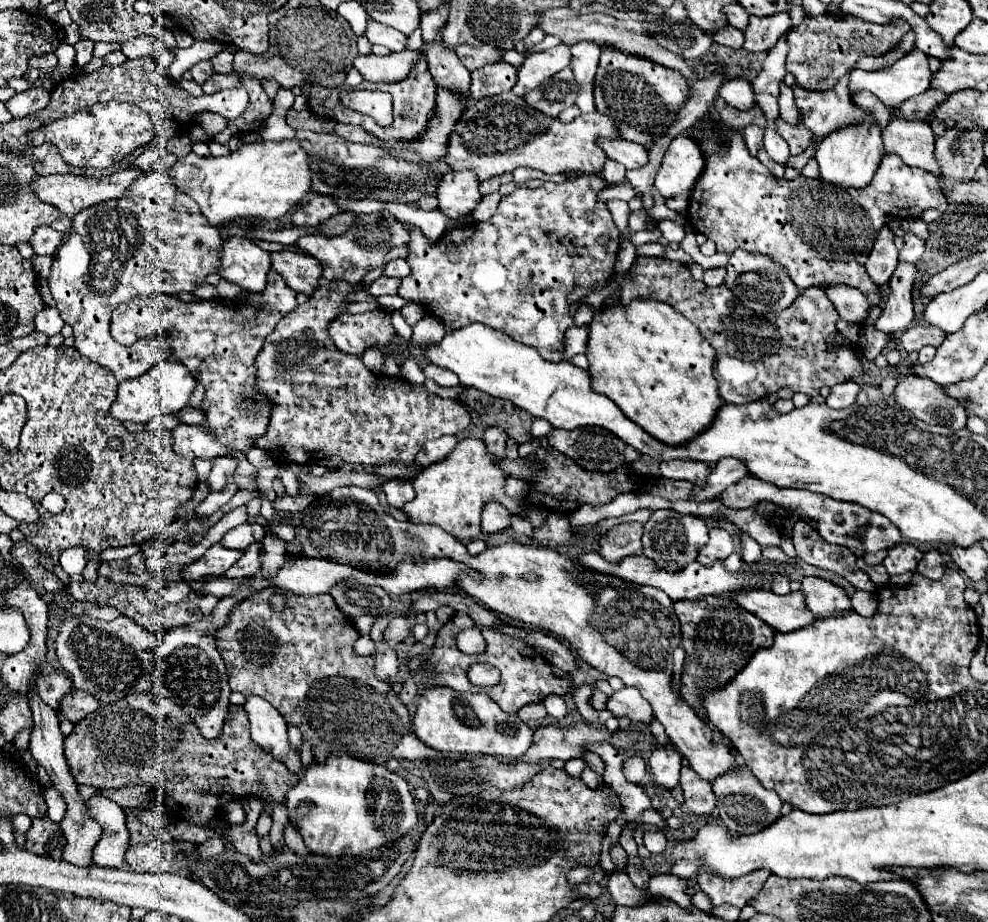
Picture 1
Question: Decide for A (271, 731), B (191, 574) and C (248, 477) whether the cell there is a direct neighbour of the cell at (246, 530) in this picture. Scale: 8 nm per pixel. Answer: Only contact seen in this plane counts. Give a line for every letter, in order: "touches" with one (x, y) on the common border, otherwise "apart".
A: apart
B: touches (229, 548)
C: apart

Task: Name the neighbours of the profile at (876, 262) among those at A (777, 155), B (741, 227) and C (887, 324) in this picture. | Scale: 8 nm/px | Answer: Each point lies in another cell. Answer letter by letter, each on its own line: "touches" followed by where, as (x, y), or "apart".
A: apart
B: touches (867, 258)
C: touches (893, 272)

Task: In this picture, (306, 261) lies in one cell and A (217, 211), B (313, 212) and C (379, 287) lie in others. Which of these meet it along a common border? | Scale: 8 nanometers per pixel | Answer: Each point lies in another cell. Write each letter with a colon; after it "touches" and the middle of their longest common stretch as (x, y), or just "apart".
A: apart
B: apart
C: apart

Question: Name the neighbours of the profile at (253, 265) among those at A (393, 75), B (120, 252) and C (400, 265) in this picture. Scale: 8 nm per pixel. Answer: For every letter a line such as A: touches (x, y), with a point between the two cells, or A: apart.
A: apart
B: touches (220, 256)
C: apart

